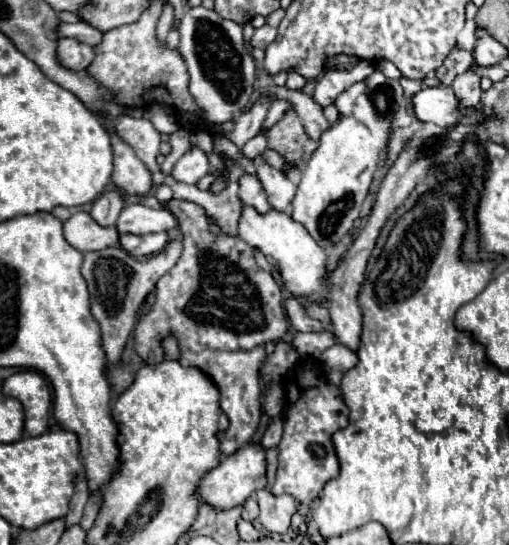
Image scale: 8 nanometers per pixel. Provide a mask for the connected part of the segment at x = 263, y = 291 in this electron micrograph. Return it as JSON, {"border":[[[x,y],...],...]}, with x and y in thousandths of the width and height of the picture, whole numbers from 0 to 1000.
{"border":[[[336,367],[324,378],[344,393],[352,415],[360,418],[360,466],[352,481],[312,510],[305,558],[297,572],[289,572],[265,602],[265,642],[289,668],[320,664],[324,650],[316,639],[316,624],[328,613],[348,617],[356,635],[352,664],[360,672],[383,672],[399,679],[434,719],[434,752],[446,760],[450,782],[446,789],[430,793],[426,804],[434,829],[450,837],[497,804],[513,767],[509,668],[521,661],[521,631],[552,624],[556,613],[564,609],[564,580],[556,565],[552,525],[536,514],[532,503],[517,499],[505,488],[497,459],[473,437],[418,429],[411,422],[411,407],[395,378],[363,367]]]}

